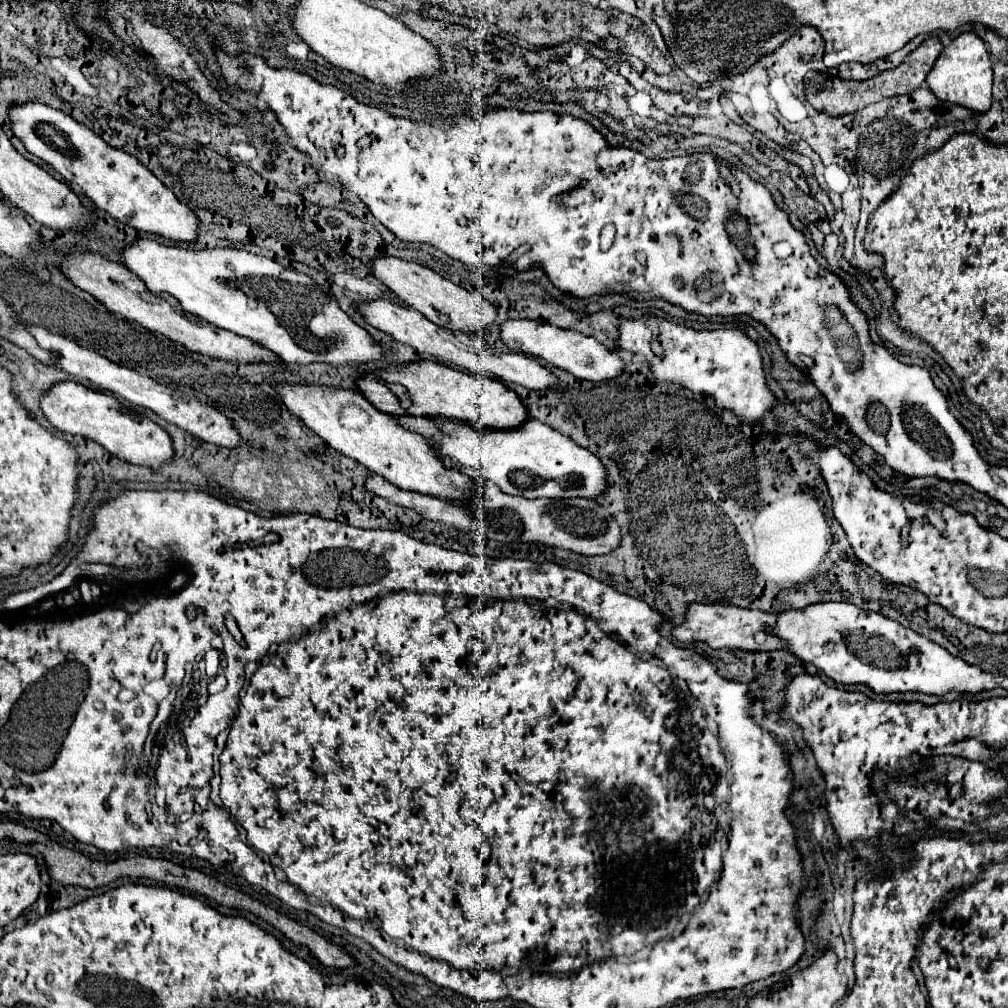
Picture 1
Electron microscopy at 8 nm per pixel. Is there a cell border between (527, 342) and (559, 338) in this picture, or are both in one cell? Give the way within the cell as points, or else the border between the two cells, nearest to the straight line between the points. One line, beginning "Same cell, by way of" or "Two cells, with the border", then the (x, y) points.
Same cell, by way of (543, 344)

